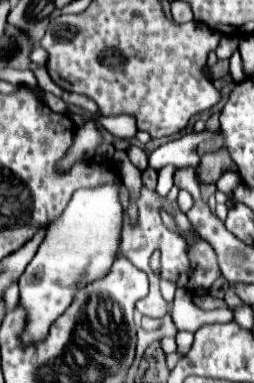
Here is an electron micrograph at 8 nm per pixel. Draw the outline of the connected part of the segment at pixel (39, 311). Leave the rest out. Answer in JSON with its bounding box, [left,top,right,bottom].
[20,184,122,342]

